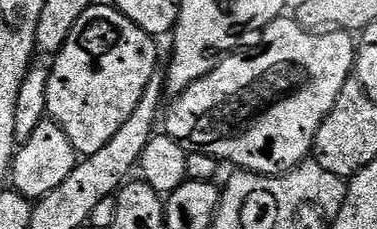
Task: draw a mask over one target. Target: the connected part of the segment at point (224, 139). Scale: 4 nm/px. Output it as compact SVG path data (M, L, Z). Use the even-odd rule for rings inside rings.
M280 18L273 23L267 25L261 33L260 42L256 48L251 48L248 52L232 51L230 54L224 55L222 59L216 63L215 68L209 74L205 74L205 78L201 78L197 82L193 82L193 86L189 86L184 92L178 93L174 97L175 100L171 105L168 103L165 108L165 120L167 116L166 135L182 144L188 150L201 150L207 156L214 156L216 161L227 164L236 164L236 169L244 172L255 172L258 176L283 176L286 172L293 171L298 164L304 163L312 155L315 147L315 139L317 138L317 130L321 130L321 122L325 122L325 118L329 114L329 110L333 110L333 102L337 102L337 94L341 94L341 86L345 86L345 82L352 79L355 70L355 49L357 40L352 33L349 32L310 32L305 30L293 18Z

